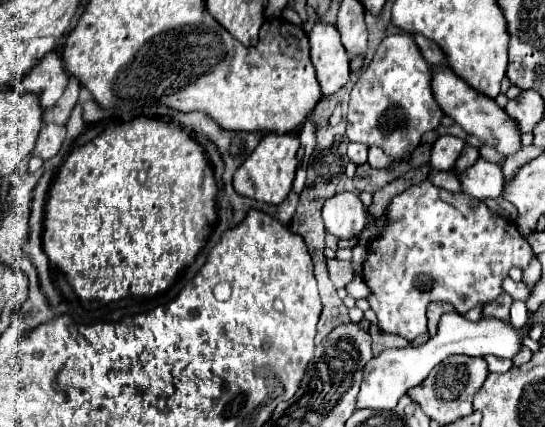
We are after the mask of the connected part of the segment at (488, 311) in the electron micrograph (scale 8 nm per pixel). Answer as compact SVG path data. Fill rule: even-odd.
M502 293L502 297L490 305L484 307L482 315L492 315L492 317L500 317L500 319L508 319L510 317L510 305L512 305L512 297L508 293Z

